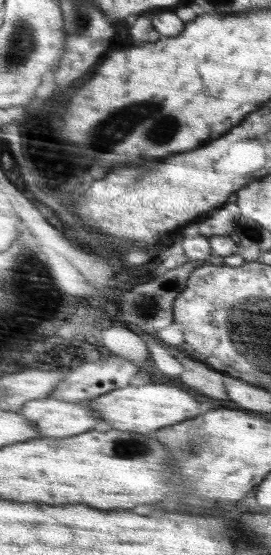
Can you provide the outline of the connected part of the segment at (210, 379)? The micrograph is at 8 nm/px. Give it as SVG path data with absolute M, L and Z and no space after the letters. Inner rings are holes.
M161 342L161 345L171 354L175 355L180 363L183 363L183 373L181 373L181 381L193 389L199 389L199 393L207 393L209 397L227 401L225 395L225 385L223 383L223 375L209 369L203 359L197 359L197 356L188 350L179 352L175 346L171 346ZM193 357L193 359L189 359ZM205 363L205 365L203 365Z

